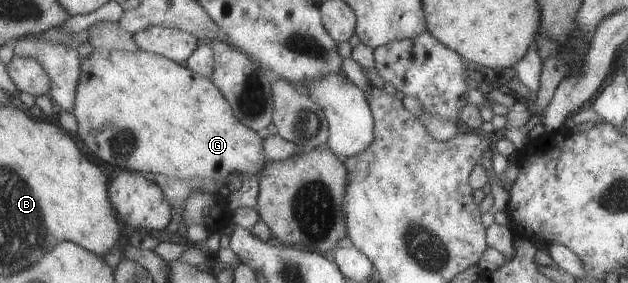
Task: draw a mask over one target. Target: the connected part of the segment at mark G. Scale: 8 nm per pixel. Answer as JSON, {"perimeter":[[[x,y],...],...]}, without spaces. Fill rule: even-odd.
{"perimeter":[[[95,50],[95,52],[94,52],[94,54],[93,54],[93,55],[91,55],[91,56],[90,56],[90,57],[89,57],[89,58],[81,58],[81,78],[79,78],[79,86],[77,86],[77,94],[75,94],[75,108],[73,108],[73,114],[74,114],[74,116],[75,116],[75,118],[76,118],[76,121],[77,121],[77,123],[78,123],[78,131],[77,131],[77,133],[76,133],[76,134],[77,134],[77,135],[78,135],[78,136],[79,136],[79,137],[80,137],[80,139],[81,139],[81,140],[83,140],[83,142],[85,142],[85,144],[86,144],[86,145],[87,145],[87,148],[89,148],[89,150],[91,150],[91,154],[93,154],[93,156],[96,156],[96,158],[98,158],[98,160],[99,160],[99,161],[102,161],[102,160],[103,160],[103,162],[105,162],[105,164],[111,164],[111,166],[113,166],[113,167],[114,167],[114,168],[115,168],[115,169],[118,169],[118,168],[119,168],[119,169],[120,169],[120,170],[123,170],[123,171],[124,171],[124,170],[130,170],[130,171],[133,171],[133,172],[136,172],[136,173],[142,173],[142,174],[145,174],[145,175],[146,175],[146,176],[150,176],[150,177],[151,177],[151,176],[152,176],[152,175],[153,175],[153,174],[163,174],[163,175],[164,175],[164,176],[169,176],[169,178],[177,178],[177,179],[179,179],[179,180],[191,180],[191,179],[193,179],[193,178],[211,178],[211,180],[215,180],[215,182],[225,182],[225,185],[227,185],[227,184],[228,184],[228,182],[229,182],[229,181],[230,181],[230,179],[231,179],[231,178],[232,178],[232,177],[233,177],[233,175],[235,175],[235,174],[241,174],[241,175],[244,175],[244,176],[247,176],[247,178],[249,178],[249,176],[255,176],[255,174],[257,174],[257,175],[259,175],[259,180],[260,180],[260,175],[261,175],[261,174],[262,174],[262,173],[263,173],[263,170],[265,170],[265,166],[267,166],[267,162],[268,162],[268,161],[269,161],[269,160],[268,160],[268,158],[267,158],[267,156],[265,156],[265,148],[263,148],[263,137],[264,137],[264,136],[263,136],[263,134],[259,134],[259,132],[255,132],[255,130],[251,130],[251,128],[249,128],[249,126],[247,126],[247,125],[246,125],[246,124],[243,124],[243,122],[241,122],[241,120],[239,120],[239,117],[238,117],[238,116],[235,116],[235,112],[233,112],[233,108],[231,108],[231,104],[229,104],[229,100],[227,100],[227,97],[226,97],[226,96],[223,96],[223,92],[221,92],[221,90],[219,90],[219,88],[217,88],[217,84],[215,84],[215,82],[213,82],[213,80],[211,80],[211,79],[210,79],[210,77],[204,77],[204,76],[203,76],[203,75],[202,75],[202,74],[199,74],[199,73],[198,73],[198,72],[195,72],[195,71],[194,71],[194,70],[191,70],[191,69],[190,69],[190,68],[189,68],[189,67],[188,67],[188,66],[187,66],[187,65],[186,65],[186,64],[184,64],[184,63],[178,63],[178,62],[175,62],[175,61],[174,61],[174,60],[171,60],[171,58],[167,58],[167,56],[161,56],[161,55],[159,55],[159,54],[153,54],[153,52],[147,52],[147,51],[145,51],[145,50],[139,50],[139,52],[137,52],[137,54],[133,54],[133,52],[123,52],[123,50]]]}

